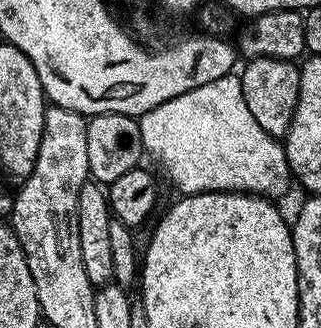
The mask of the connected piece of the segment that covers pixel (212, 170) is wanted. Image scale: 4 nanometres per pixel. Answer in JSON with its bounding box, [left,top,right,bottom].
[138,76,292,199]

